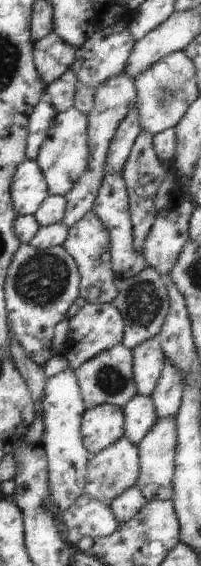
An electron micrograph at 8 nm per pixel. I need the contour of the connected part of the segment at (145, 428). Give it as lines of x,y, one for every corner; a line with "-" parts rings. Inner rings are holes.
134,395
123,408
125,424
124,438
138,444
157,420
154,403
150,396

